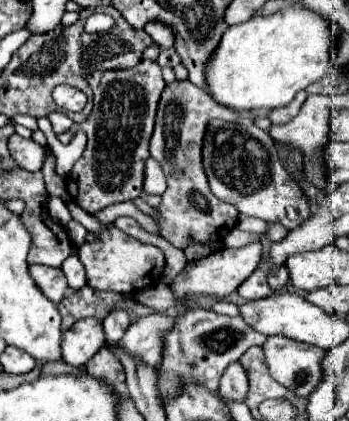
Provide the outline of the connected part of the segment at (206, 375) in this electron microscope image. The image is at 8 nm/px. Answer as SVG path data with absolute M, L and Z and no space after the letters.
M194 307L186 309L176 317L176 327L166 335L166 349L164 349L164 359L160 365L160 379L158 379L158 389L160 389L160 399L176 395L176 377L184 377L186 381L198 381L206 385L210 391L218 393L218 381L222 377L222 371L238 361L252 345L262 345L268 337L258 335L240 315L238 317L224 317L218 315L210 309Z

